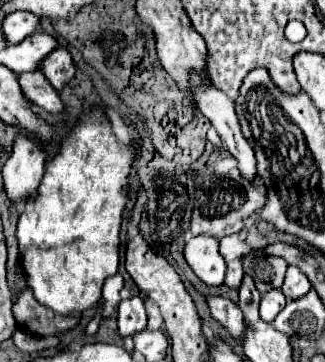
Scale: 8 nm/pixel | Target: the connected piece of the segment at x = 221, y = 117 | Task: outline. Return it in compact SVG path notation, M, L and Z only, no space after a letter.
M199 75L191 77L191 87L195 91L195 101L197 101L199 111L211 121L211 125L217 129L217 133L225 141L227 151L237 159L237 169L241 171L245 179L253 181L257 175L255 155L253 155L251 145L245 141L241 133L233 101L227 99L223 91L205 83Z

